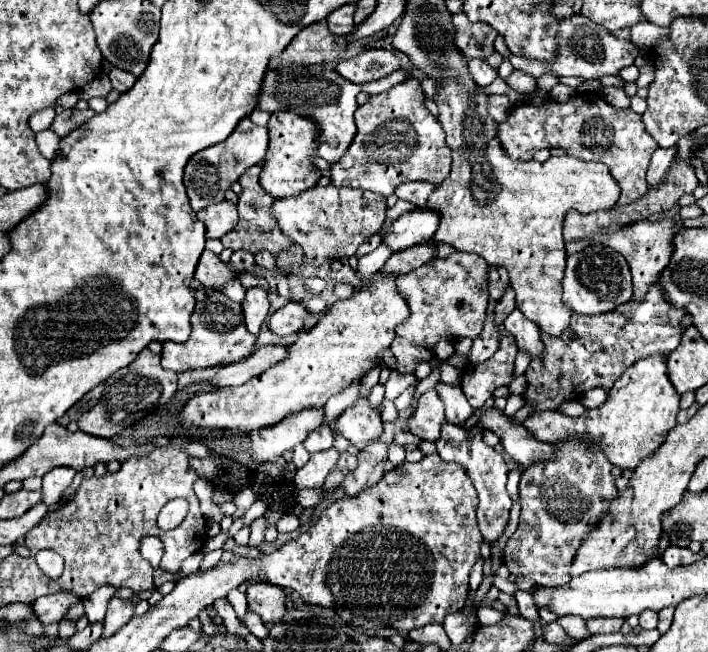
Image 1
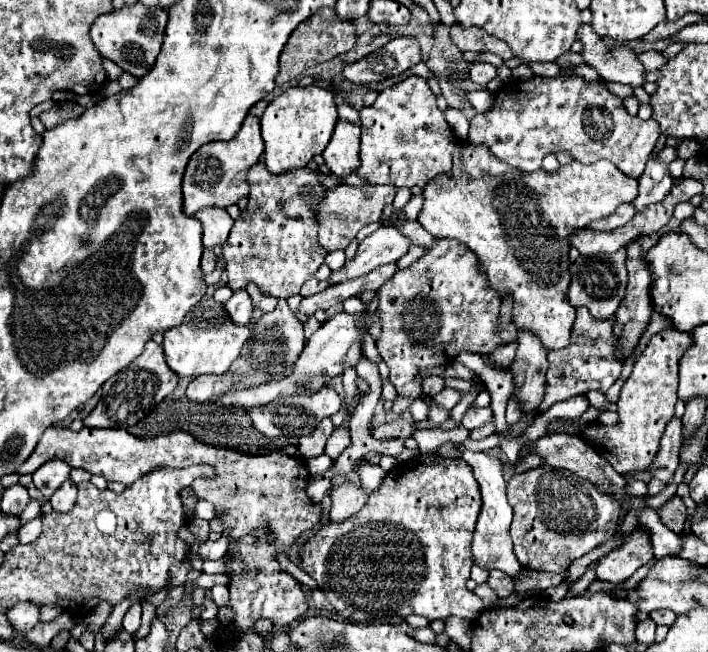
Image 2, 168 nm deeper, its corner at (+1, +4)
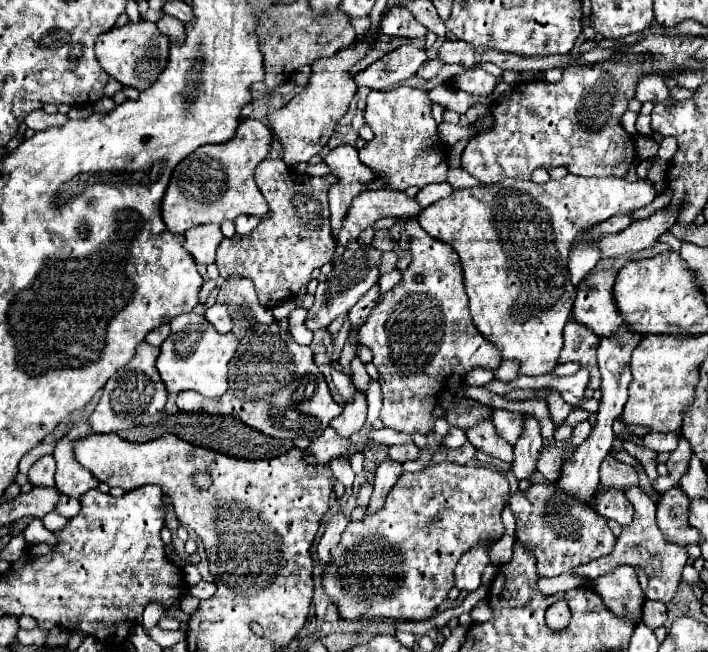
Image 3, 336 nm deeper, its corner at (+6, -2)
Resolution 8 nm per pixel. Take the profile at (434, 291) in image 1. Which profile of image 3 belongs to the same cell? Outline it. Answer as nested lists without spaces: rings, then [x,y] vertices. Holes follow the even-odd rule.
[[[415,217],[399,219],[399,223],[407,223],[403,233],[413,237],[409,241],[413,263],[385,299],[373,307],[365,325],[359,329],[359,343],[371,347],[373,363],[379,371],[383,393],[379,417],[385,427],[403,433],[417,431],[425,435],[435,427],[437,419],[447,419],[449,427],[467,431],[479,421],[491,419],[493,409],[477,407],[469,413],[455,411],[455,403],[469,399],[463,381],[475,367],[495,371],[501,359],[497,359],[497,351],[493,351],[473,327],[457,251],[447,243],[429,239]],[[443,395],[449,395],[447,403],[441,403]]]

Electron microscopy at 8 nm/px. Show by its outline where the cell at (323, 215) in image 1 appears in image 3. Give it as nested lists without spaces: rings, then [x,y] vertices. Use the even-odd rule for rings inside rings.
[[[365,191],[353,199],[337,243],[349,245],[357,241],[357,237],[381,217],[413,217],[419,215],[419,211],[421,205],[417,199],[407,197],[403,191]]]

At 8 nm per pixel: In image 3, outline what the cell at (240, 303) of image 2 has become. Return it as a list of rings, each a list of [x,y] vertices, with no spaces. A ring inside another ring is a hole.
[[[215,303],[213,307],[209,307],[205,311],[205,319],[215,327],[215,331],[219,333],[229,333],[233,329],[233,321],[229,319],[229,313],[225,311],[225,305]]]

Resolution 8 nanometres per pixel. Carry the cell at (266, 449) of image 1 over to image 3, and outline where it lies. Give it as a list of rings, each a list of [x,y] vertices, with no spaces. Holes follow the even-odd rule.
[[[279,323],[253,327],[245,333],[231,359],[229,389],[223,397],[207,399],[195,391],[183,391],[177,395],[177,407],[183,413],[233,415],[245,425],[277,439],[317,439],[329,427],[329,421],[341,413],[341,405],[333,401],[323,373],[313,363],[311,347],[295,343],[291,333],[283,331]]]

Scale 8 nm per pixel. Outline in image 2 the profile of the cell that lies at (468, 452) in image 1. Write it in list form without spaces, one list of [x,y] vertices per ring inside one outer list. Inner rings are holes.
[[[454,447],[456,453],[460,453],[460,457],[474,469],[474,477],[480,485],[480,493],[482,493],[482,511],[476,523],[476,533],[474,533],[474,541],[472,541],[472,553],[474,553],[474,563],[486,569],[500,569],[504,573],[508,573],[510,577],[518,575],[522,571],[522,567],[518,565],[514,551],[512,551],[512,541],[508,535],[508,527],[512,523],[512,507],[508,505],[506,499],[506,481],[502,477],[502,463],[498,457],[488,455],[488,453],[474,453],[470,449],[458,449]]]

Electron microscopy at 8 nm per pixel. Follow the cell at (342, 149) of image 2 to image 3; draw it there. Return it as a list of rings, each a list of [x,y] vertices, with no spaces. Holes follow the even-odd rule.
[[[341,145],[333,149],[325,163],[329,165],[333,175],[341,175],[339,183],[335,183],[329,191],[329,207],[331,207],[331,235],[337,239],[341,231],[341,223],[347,217],[351,201],[369,189],[369,183],[375,181],[375,175],[369,167],[365,167],[359,157],[357,149],[349,145]]]

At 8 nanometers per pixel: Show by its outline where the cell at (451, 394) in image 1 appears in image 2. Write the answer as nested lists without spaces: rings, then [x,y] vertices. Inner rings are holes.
[[[468,407],[464,419],[462,419],[462,425],[466,429],[474,429],[474,427],[480,427],[484,425],[486,421],[492,419],[492,409],[480,409],[480,407]]]

